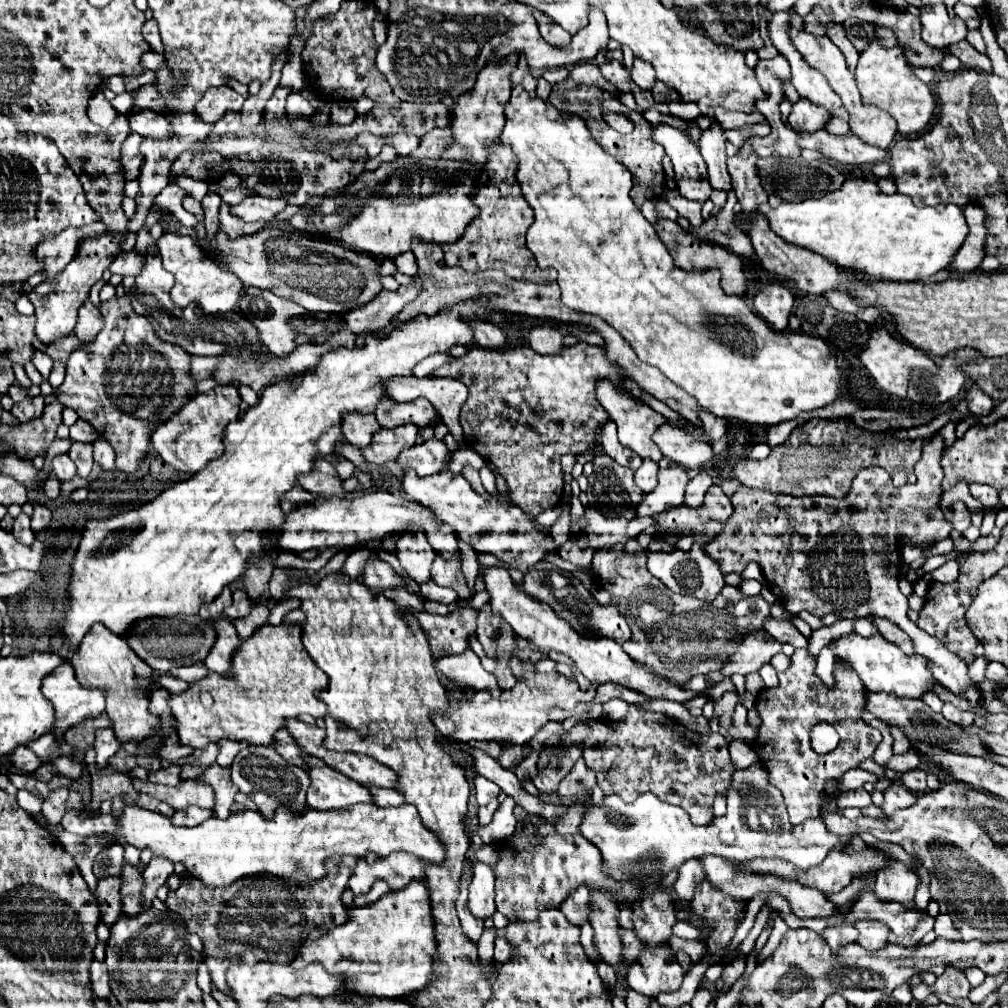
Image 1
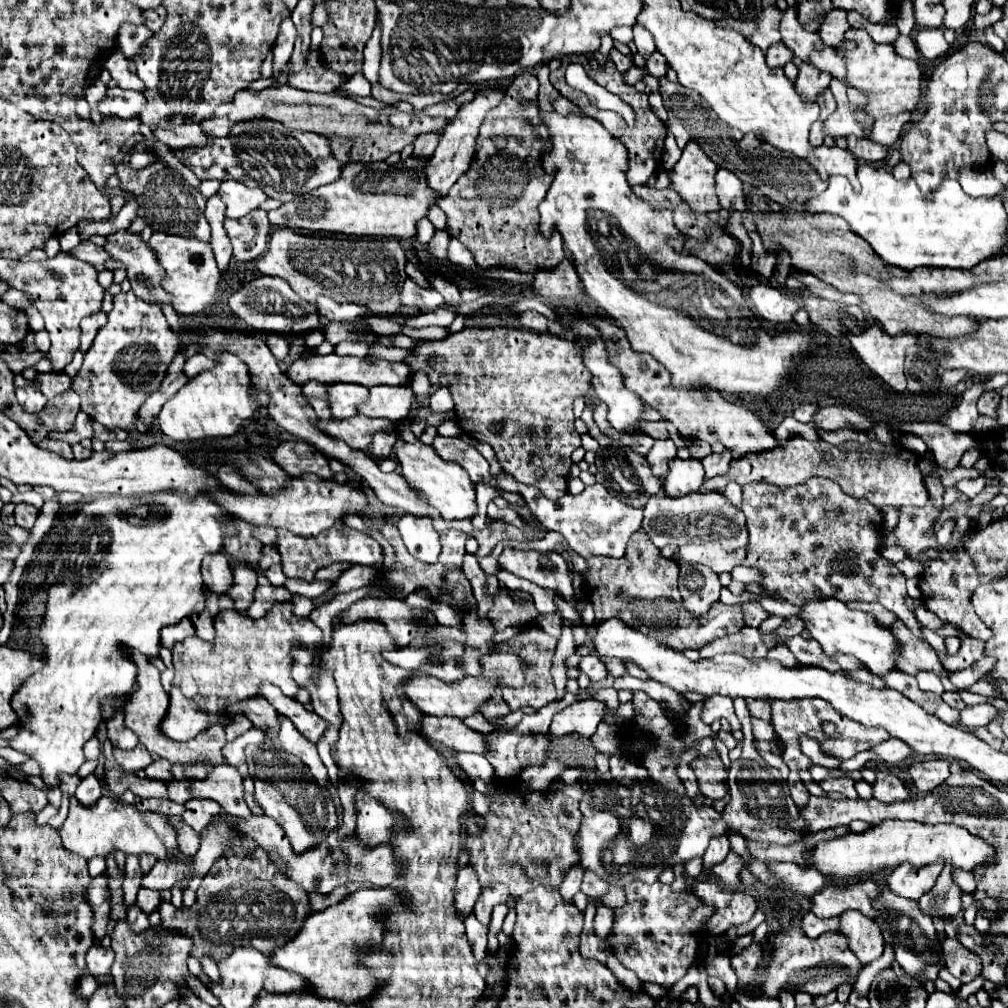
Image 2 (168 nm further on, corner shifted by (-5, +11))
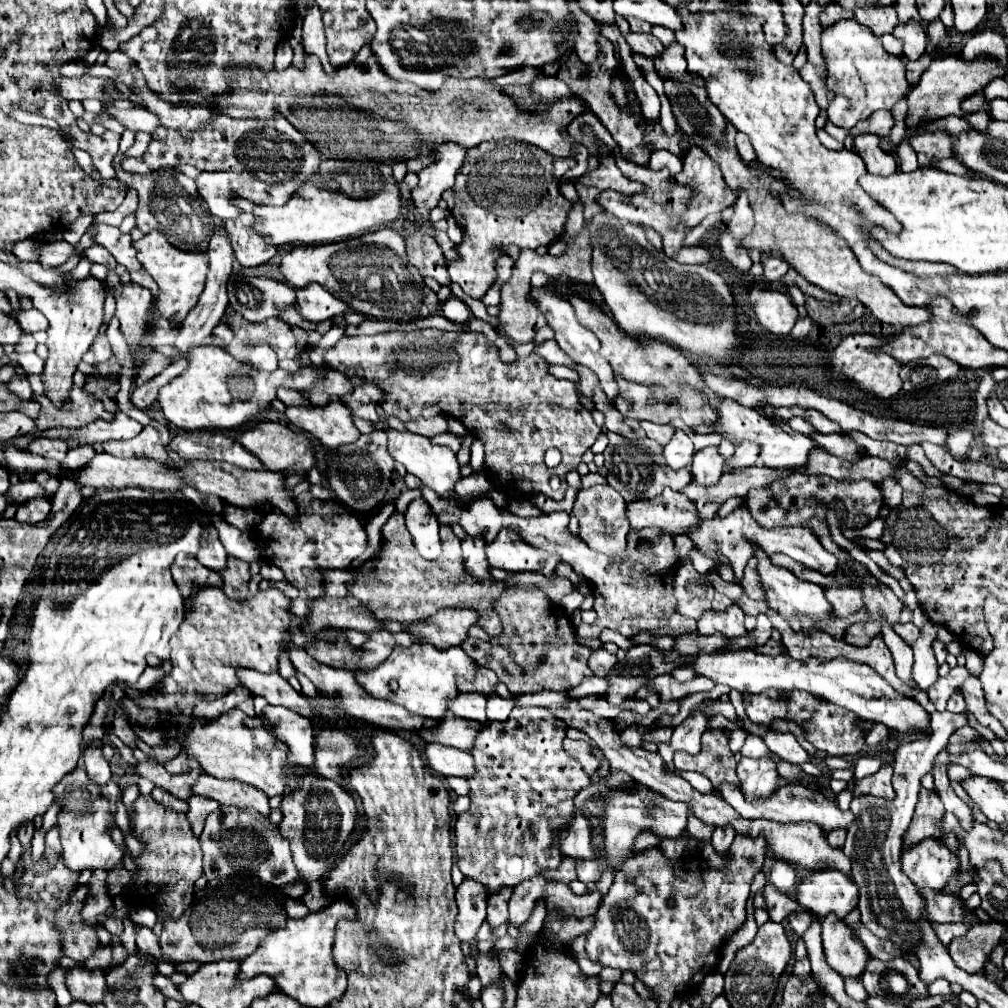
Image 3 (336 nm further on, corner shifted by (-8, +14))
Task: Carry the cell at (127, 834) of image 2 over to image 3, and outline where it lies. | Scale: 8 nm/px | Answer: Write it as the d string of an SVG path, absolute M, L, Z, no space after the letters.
M106 782L104 786L92 786L90 788L90 804L92 810L86 814L74 814L66 808L59 806L58 818L56 826L60 832L60 840L62 840L62 858L64 858L64 866L68 866L74 872L82 872L82 870L112 870L116 868L122 858L124 858L124 848L116 846L112 836L110 836L110 828L114 826L114 812L116 812L116 800L120 796L120 788L114 782Z

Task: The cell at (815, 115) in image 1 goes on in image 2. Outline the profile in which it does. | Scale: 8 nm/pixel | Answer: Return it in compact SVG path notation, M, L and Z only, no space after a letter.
M801 63L795 89L797 93L801 93L803 101L815 101L819 93L823 93L829 87L829 81L831 81L829 73L823 73L809 63Z

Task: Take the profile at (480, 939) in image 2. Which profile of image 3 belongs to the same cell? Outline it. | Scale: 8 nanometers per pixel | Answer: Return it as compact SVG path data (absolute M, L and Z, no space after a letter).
M480 952L478 956L474 956L476 958L476 964L478 964L476 966L476 974L478 974L480 982L482 982L482 988L486 988L490 984L498 984L500 982L500 976L502 976L500 964L496 960L492 960L490 954L492 952L488 952L488 954Z

